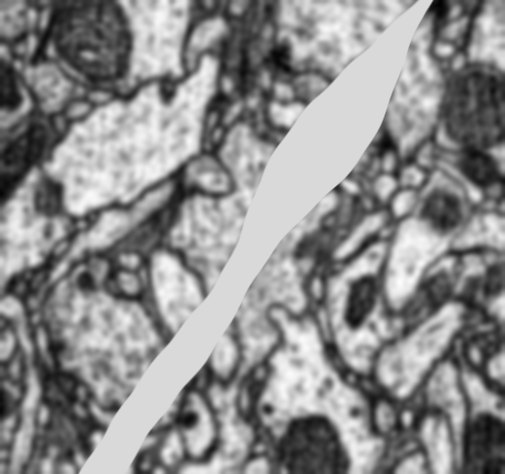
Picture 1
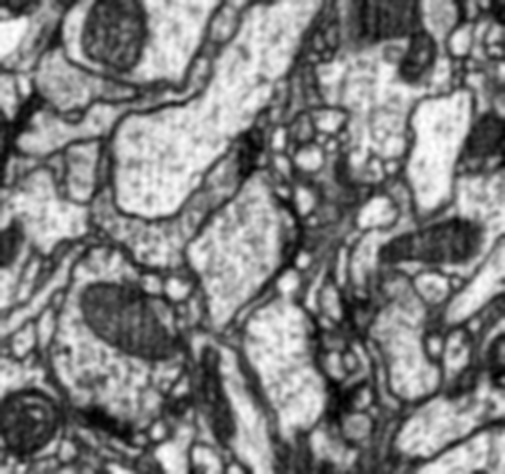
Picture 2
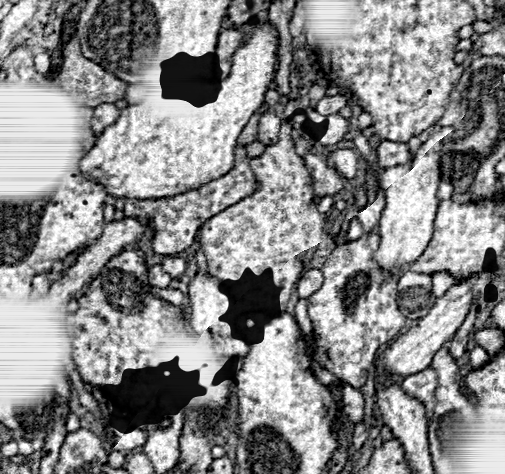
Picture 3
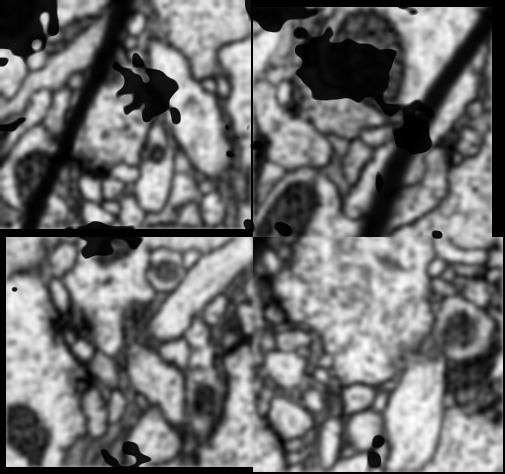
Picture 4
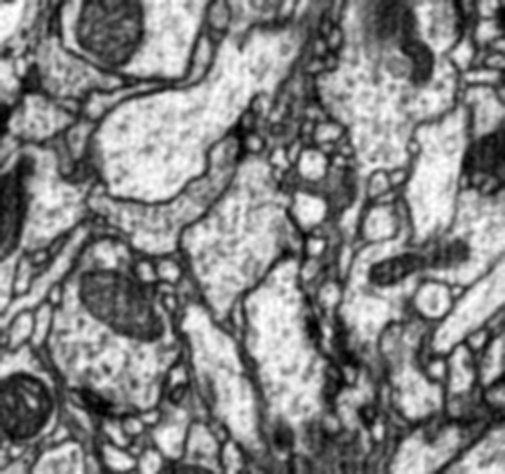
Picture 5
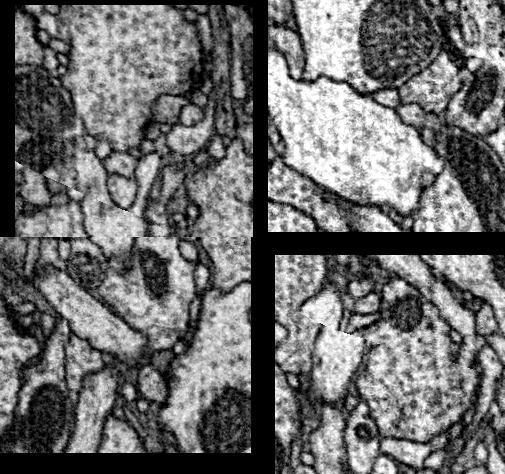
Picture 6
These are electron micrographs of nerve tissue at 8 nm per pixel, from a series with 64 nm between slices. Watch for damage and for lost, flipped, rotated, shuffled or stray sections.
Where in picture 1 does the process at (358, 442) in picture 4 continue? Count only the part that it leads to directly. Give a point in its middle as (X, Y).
(402, 201)

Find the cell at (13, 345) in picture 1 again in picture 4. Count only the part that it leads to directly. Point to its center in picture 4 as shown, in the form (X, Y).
(39, 102)

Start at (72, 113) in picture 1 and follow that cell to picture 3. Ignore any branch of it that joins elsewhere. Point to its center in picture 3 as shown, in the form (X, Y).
(105, 114)

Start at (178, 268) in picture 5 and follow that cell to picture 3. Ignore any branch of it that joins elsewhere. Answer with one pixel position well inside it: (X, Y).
(175, 266)

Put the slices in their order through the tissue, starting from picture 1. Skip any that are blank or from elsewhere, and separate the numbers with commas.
1, 6, 3, 4, 5, 2

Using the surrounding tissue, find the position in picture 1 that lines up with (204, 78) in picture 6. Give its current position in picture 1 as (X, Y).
(273, 58)

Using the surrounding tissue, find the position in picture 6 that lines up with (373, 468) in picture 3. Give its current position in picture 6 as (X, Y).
(129, 438)

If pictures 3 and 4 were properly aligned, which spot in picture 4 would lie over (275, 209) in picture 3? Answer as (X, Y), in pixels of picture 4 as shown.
(476, 218)

